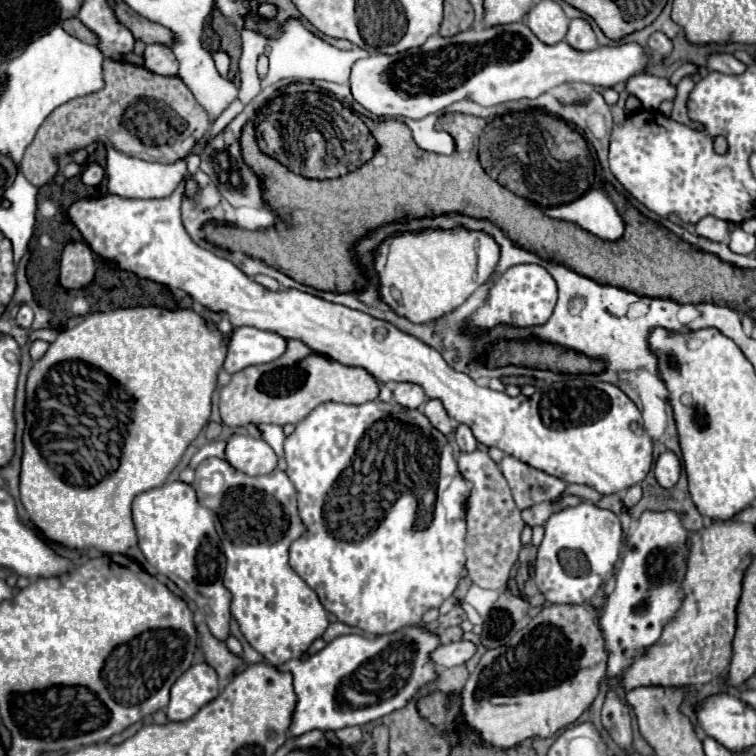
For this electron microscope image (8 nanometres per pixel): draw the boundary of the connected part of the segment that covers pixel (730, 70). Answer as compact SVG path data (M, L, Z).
M716 54L716 56L710 56L708 68L716 70L716 72L722 72L722 74L736 76L736 74L744 74L748 66L742 64L738 58L730 56L730 54Z

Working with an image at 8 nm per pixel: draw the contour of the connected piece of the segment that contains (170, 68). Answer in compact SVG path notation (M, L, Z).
M164 44L146 46L146 50L144 50L144 66L150 72L162 74L162 76L172 76L172 74L178 72L178 60L176 60L176 56Z

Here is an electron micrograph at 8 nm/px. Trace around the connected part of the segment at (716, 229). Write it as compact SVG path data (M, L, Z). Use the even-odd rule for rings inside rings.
M704 216L698 224L696 224L696 234L710 238L710 240L720 240L724 242L728 236L728 224L724 220L718 220L714 216Z

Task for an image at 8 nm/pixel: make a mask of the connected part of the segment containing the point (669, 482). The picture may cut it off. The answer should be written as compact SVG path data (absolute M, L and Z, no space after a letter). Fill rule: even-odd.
M664 452L660 454L660 458L654 464L654 474L660 486L664 488L672 488L676 486L678 478L680 478L680 460L674 452Z

